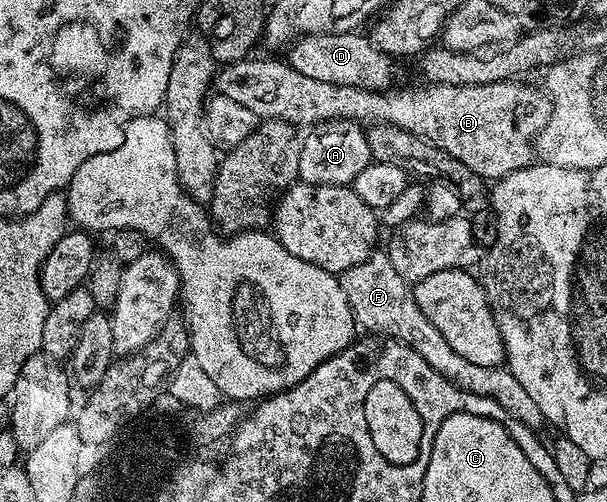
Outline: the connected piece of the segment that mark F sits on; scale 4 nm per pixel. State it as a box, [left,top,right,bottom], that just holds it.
[339,250,546,430]

